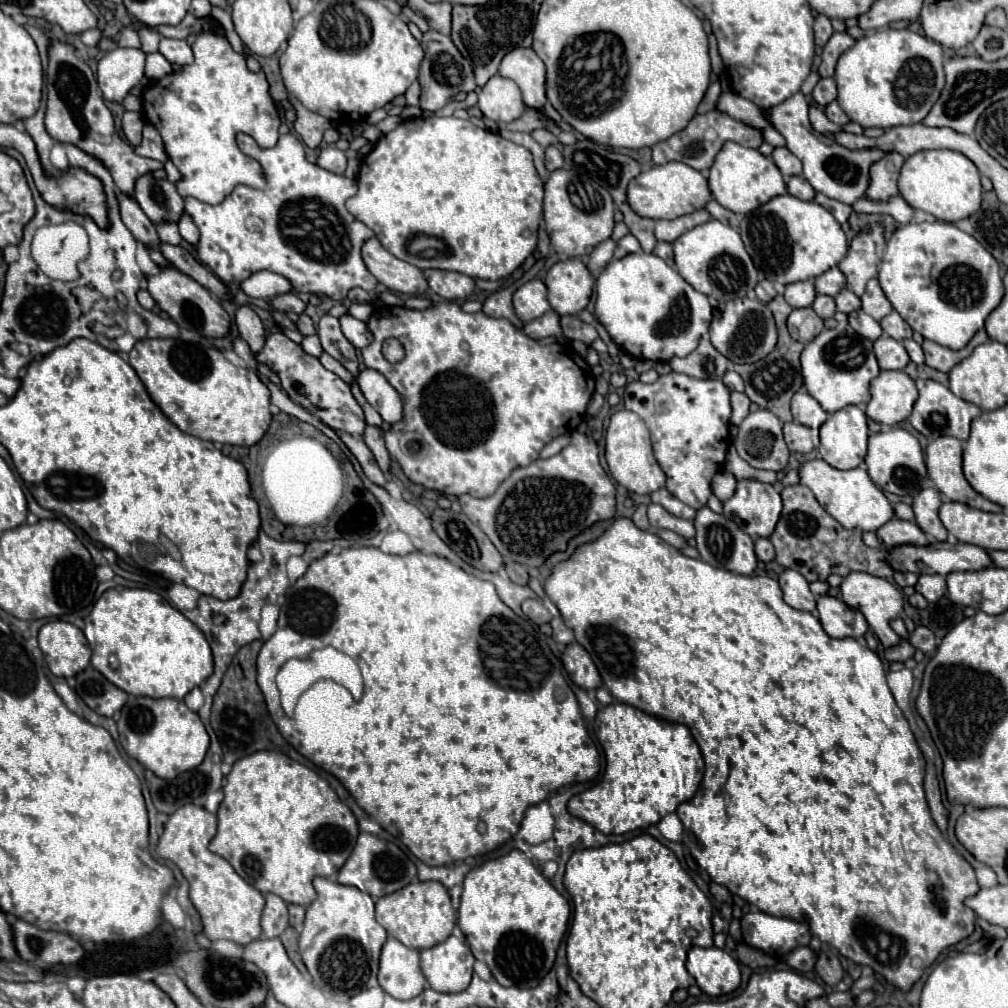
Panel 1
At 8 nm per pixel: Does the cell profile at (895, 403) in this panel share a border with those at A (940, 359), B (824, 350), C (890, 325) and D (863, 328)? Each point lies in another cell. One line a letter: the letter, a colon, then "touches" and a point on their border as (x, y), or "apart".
A: apart
B: touches (869, 386)
C: apart
D: apart

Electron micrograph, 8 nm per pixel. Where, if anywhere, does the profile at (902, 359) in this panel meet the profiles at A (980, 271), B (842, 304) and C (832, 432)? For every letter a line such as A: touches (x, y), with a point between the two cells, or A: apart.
A: apart
B: apart
C: apart

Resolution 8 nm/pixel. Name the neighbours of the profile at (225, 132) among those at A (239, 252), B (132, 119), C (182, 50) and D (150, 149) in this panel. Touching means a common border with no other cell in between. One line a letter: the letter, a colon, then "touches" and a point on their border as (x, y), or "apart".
A: touches (234, 187)
B: touches (142, 117)
C: touches (193, 57)
D: touches (161, 138)

